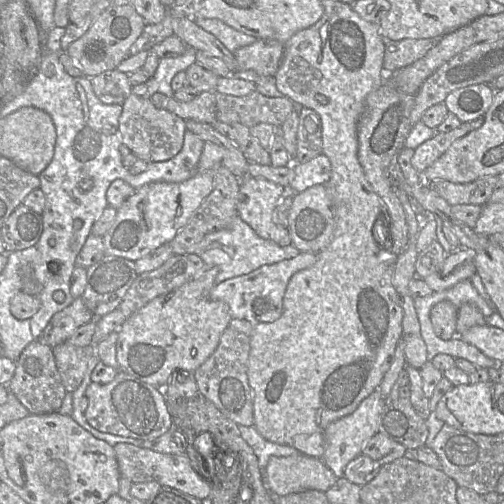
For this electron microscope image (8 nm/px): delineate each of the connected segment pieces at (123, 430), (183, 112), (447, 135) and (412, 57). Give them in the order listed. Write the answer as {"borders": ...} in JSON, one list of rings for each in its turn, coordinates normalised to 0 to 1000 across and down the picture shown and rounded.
{"borders":[[[[234,734],[232,744],[216,760],[183,758],[171,770],[169,786],[175,792],[175,808],[167,825],[173,837],[194,855],[268,871],[302,873],[327,861],[343,847],[333,794],[321,770],[302,766],[246,736]]],[[[399,183],[375,202],[333,194],[327,216],[365,238],[387,238],[421,248],[429,238],[431,183]]],[[[960,232],[915,244],[915,248],[891,262],[865,262],[861,272],[843,280],[821,298],[815,317],[817,329],[831,341],[841,341],[869,313],[873,313],[897,288],[897,284],[952,254],[960,244]]],[[[873,75],[770,79],[762,83],[760,135],[764,145],[812,131],[837,115]]]]}

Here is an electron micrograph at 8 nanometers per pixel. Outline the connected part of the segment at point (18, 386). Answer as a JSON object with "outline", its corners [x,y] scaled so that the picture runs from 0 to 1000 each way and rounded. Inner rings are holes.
{"outline":[[[67,673],[46,692],[30,726],[28,744],[12,764],[14,774],[36,790],[60,821],[115,817],[131,774],[111,726],[103,690]]]}

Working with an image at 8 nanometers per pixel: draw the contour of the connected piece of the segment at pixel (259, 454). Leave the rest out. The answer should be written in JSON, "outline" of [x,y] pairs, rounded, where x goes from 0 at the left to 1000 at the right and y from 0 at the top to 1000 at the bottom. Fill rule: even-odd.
{"outline":[[[474,845],[474,855],[478,867],[488,875],[488,879],[498,887],[504,901],[512,911],[512,923],[516,933],[524,938],[526,952],[526,929],[538,907],[567,907],[575,903],[597,903],[599,899],[587,889],[575,883],[554,883],[550,879],[536,877],[522,869],[504,845]]]}

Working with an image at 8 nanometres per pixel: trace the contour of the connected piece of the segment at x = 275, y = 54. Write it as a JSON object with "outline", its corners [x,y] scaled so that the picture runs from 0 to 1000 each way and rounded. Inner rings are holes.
{"outline":[[[510,77],[464,103],[476,135],[502,139],[516,151],[544,151],[563,109],[563,87],[538,77]]]}

